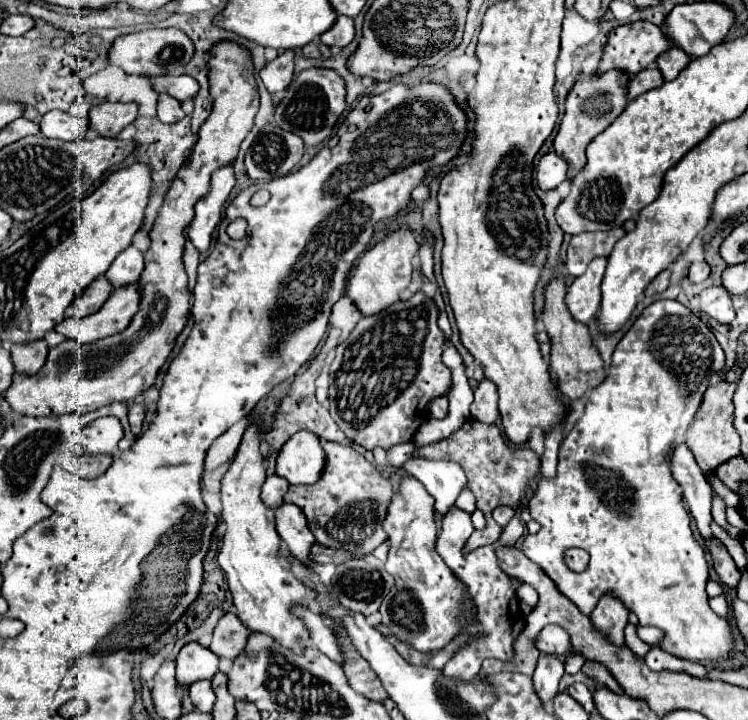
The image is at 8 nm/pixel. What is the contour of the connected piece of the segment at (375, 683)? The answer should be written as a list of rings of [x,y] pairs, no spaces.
[[[331,621],[329,627],[333,629],[335,637],[337,637],[337,643],[341,647],[341,653],[345,657],[345,663],[343,663],[343,671],[349,679],[349,685],[363,697],[367,697],[369,701],[375,701],[375,703],[383,703],[387,699],[387,693],[381,685],[381,681],[377,679],[377,675],[369,669],[369,663],[357,653],[357,649],[353,647],[345,627],[341,625],[341,621]]]

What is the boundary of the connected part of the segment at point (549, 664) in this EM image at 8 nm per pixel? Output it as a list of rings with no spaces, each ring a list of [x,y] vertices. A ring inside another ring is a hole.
[[[541,655],[537,669],[533,673],[533,687],[537,697],[547,703],[553,701],[553,697],[559,693],[559,681],[563,677],[565,669],[563,669],[563,661],[559,657],[549,657],[549,655]]]

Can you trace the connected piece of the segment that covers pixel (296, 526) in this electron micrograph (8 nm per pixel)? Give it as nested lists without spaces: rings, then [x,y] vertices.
[[[283,505],[281,509],[275,511],[275,521],[277,521],[277,533],[281,535],[287,551],[303,561],[305,565],[311,565],[311,567],[317,567],[309,555],[311,555],[311,547],[315,543],[315,537],[313,533],[309,531],[307,527],[307,521],[305,521],[305,515],[301,511],[297,511],[295,505]]]

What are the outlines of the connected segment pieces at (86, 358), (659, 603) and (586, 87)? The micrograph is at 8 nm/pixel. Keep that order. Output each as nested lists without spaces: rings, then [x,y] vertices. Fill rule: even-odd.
[[[219,41],[209,55],[209,91],[213,97],[213,111],[199,129],[199,141],[179,169],[171,189],[149,233],[151,245],[145,251],[145,271],[139,277],[143,285],[143,301],[139,313],[129,327],[117,335],[79,345],[65,339],[61,345],[49,349],[47,363],[33,377],[13,375],[13,385],[5,399],[13,411],[21,415],[63,415],[89,413],[111,403],[127,403],[147,391],[157,377],[157,371],[173,351],[177,335],[183,331],[189,317],[189,289],[183,269],[183,229],[193,219],[195,203],[209,191],[211,173],[235,161],[241,141],[253,127],[259,109],[259,93],[253,75],[253,61],[249,51],[235,41]]]
[[[655,301],[653,305],[649,305],[633,323],[633,327],[625,333],[625,337],[619,341],[615,353],[613,353],[613,363],[607,371],[605,381],[593,389],[587,397],[585,403],[585,413],[583,417],[577,421],[575,429],[569,431],[569,435],[565,437],[561,449],[559,449],[559,467],[557,467],[557,477],[555,479],[539,479],[537,491],[529,503],[531,509],[531,517],[535,521],[541,523],[541,531],[535,535],[527,535],[523,541],[523,553],[537,563],[543,573],[557,585],[557,589],[569,599],[573,601],[579,611],[583,615],[591,615],[591,611],[595,609],[599,597],[607,591],[613,591],[619,599],[623,599],[623,603],[627,605],[627,609],[635,611],[639,617],[639,625],[655,625],[659,629],[665,631],[665,639],[659,643],[661,649],[665,649],[667,653],[681,657],[681,659],[689,659],[689,661],[703,661],[703,659],[711,659],[711,661],[723,661],[727,657],[727,653],[731,651],[731,629],[729,623],[723,617],[717,617],[709,605],[707,605],[707,595],[705,595],[705,583],[707,583],[707,561],[705,561],[705,551],[701,545],[697,545],[693,531],[689,527],[691,519],[683,507],[683,491],[681,485],[673,479],[671,475],[671,453],[675,451],[675,447],[679,443],[685,443],[687,437],[687,429],[691,427],[693,419],[695,419],[695,411],[699,409],[701,401],[703,401],[703,393],[705,389],[711,385],[713,377],[717,375],[717,369],[713,365],[721,365],[721,371],[725,367],[725,353],[719,345],[719,341],[715,339],[715,335],[707,329],[707,325],[695,315],[691,313],[687,307],[683,307],[679,301]],[[571,547],[579,547],[585,549],[591,555],[591,561],[587,565],[587,569],[583,573],[573,573],[567,565],[565,565],[565,551]]]
[[[613,69],[613,71],[605,71],[603,75],[585,75],[583,79],[575,81],[573,89],[569,91],[567,99],[565,99],[565,115],[559,123],[553,147],[555,153],[561,155],[567,163],[569,163],[569,179],[585,165],[585,149],[587,145],[593,141],[593,137],[597,137],[601,131],[605,131],[627,107],[629,99],[627,99],[627,91],[629,91],[629,75],[623,73],[621,69]]]

